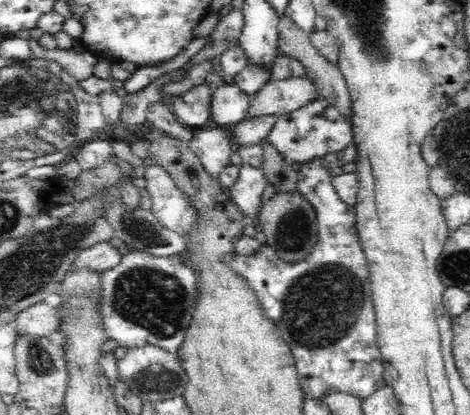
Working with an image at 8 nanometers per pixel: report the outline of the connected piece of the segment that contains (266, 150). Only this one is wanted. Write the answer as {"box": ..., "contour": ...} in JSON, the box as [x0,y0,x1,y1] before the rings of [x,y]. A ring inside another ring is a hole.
{"box":[261,140,298,192],"contour":[[[263,140],[261,146],[264,154],[264,163],[261,168],[264,170],[268,184],[274,185],[276,192],[296,191],[298,172],[270,142]]]}

